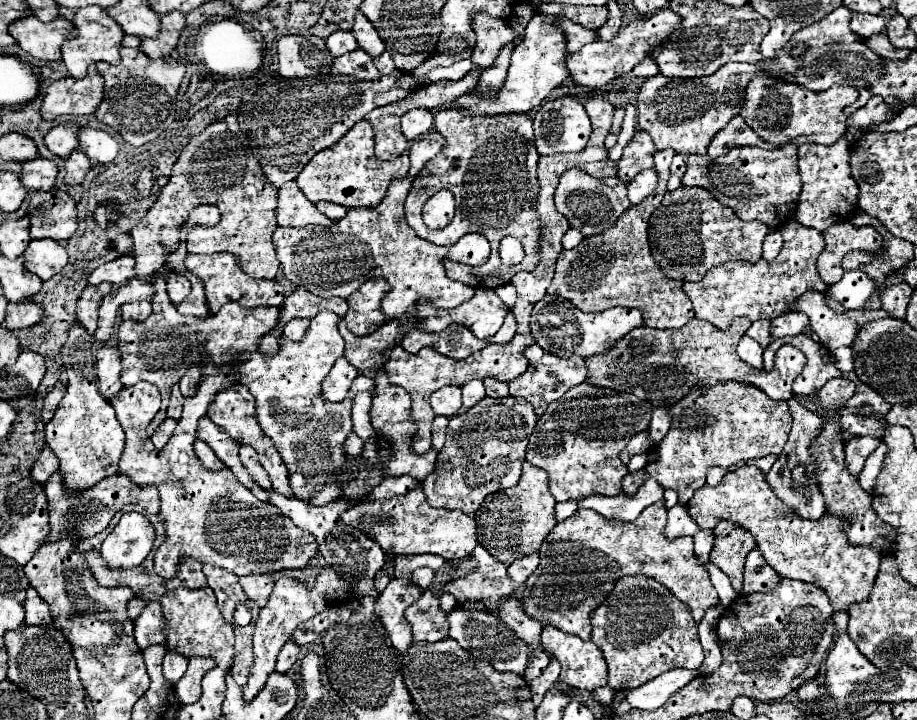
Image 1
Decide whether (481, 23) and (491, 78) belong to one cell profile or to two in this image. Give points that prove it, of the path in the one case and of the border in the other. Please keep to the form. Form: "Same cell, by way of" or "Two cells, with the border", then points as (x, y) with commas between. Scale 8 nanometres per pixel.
Two cells, with the border (483, 68), (488, 68), (495, 63), (501, 46), (517, 38)

